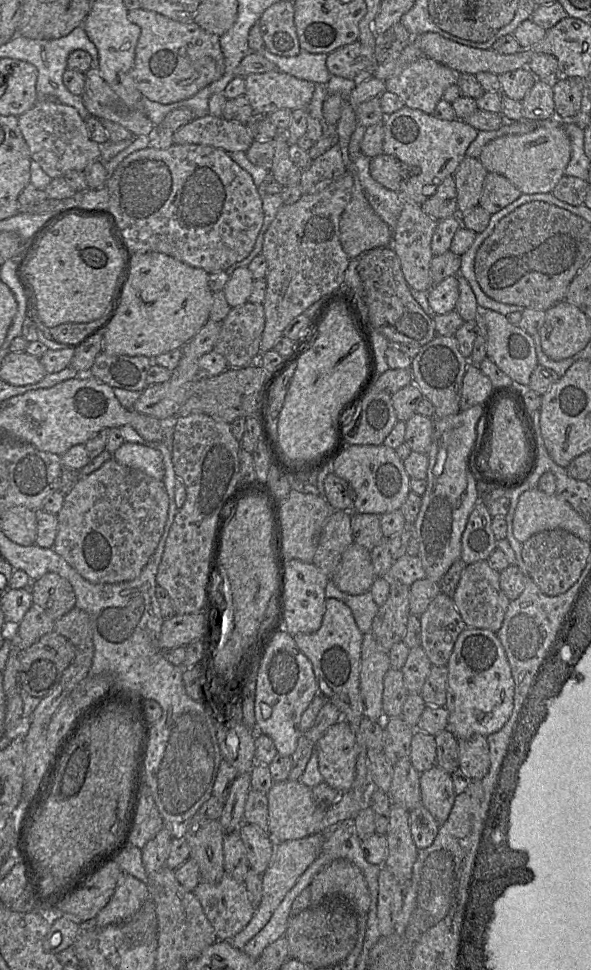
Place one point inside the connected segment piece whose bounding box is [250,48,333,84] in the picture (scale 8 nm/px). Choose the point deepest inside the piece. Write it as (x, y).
(312, 67)

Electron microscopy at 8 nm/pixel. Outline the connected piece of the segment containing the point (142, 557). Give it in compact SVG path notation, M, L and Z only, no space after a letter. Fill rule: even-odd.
M113 458L102 464L97 470L85 477L81 477L73 488L65 494L61 510L57 513L58 532L54 541L53 550L67 561L83 578L91 583L119 583L137 578L144 566L155 552L167 521L169 498L164 482L157 480L141 470L124 466Z

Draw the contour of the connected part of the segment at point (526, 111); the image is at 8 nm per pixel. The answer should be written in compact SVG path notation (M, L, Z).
M536 79L521 100L523 120L557 119L551 83Z

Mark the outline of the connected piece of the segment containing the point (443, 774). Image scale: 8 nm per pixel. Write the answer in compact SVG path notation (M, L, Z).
M438 766L420 773L421 805L440 825L448 819L456 799L450 774Z

